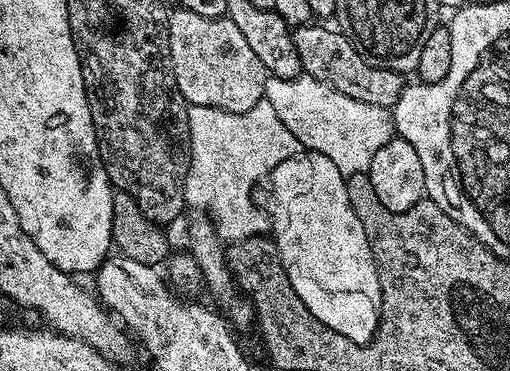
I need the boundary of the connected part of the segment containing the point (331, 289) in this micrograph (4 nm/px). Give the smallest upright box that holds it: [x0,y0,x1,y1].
[270,151,381,345]

